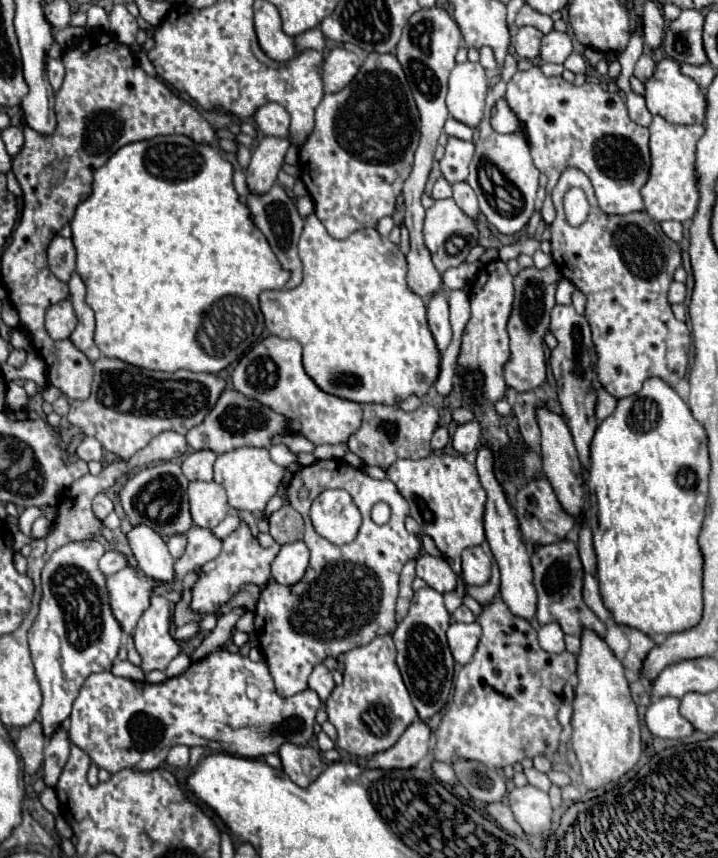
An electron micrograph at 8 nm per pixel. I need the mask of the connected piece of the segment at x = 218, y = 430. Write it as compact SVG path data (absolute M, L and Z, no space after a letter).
M226 388L212 408L212 412L206 416L206 420L198 426L194 426L188 434L188 446L194 450L212 450L216 454L224 454L242 446L258 446L258 448L270 448L270 438L274 434L286 434L286 422L280 414L272 412L270 408L258 404L256 400L244 398L240 392Z

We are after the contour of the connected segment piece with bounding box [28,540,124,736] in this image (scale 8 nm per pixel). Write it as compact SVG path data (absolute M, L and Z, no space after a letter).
M98 540L70 542L58 548L42 570L42 602L28 632L28 642L44 696L40 708L44 736L52 736L66 722L84 680L94 672L110 670L120 648L124 632L110 612L106 576L98 568L104 552L106 548Z

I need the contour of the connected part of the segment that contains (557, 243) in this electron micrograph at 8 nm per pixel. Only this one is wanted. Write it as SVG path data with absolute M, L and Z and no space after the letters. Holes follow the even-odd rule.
M568 168L562 172L556 188L552 190L552 200L556 206L556 220L550 224L552 232L552 258L554 264L560 266L564 278L568 278L578 290L586 296L586 318L592 328L592 340L598 354L598 380L614 398L626 398L640 392L646 378L662 378L666 384L676 386L688 366L688 348L690 348L690 330L684 322L676 320L670 302L666 298L668 286L672 282L674 270L680 266L680 250L678 246L664 236L660 224L654 222L646 212L630 212L624 216L604 214L592 190L588 176L576 168ZM570 188L582 188L590 202L588 220L580 226L570 226L566 222L562 210L562 198Z

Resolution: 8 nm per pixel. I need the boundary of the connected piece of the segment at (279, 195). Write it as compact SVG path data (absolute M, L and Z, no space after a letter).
M240 170L234 174L234 188L236 188L236 192L238 192L240 196L246 198L248 208L250 208L250 212L252 212L252 216L254 216L256 226L258 226L258 228L262 230L262 234L268 238L268 242L270 242L270 246L272 246L272 250L274 250L278 262L282 264L282 268L286 268L286 270L292 272L292 276L290 276L286 288L296 288L296 286L302 282L302 262L300 262L300 258L298 258L296 246L298 246L298 238L300 238L300 234L302 234L304 220L298 216L292 198L288 198L286 192L282 190L282 186L278 186L278 184L274 184L274 188L270 188L270 192L266 192L266 194L262 194L262 196L254 196L254 192L250 192L250 190L246 188L246 178L244 178L244 172L240 172Z

